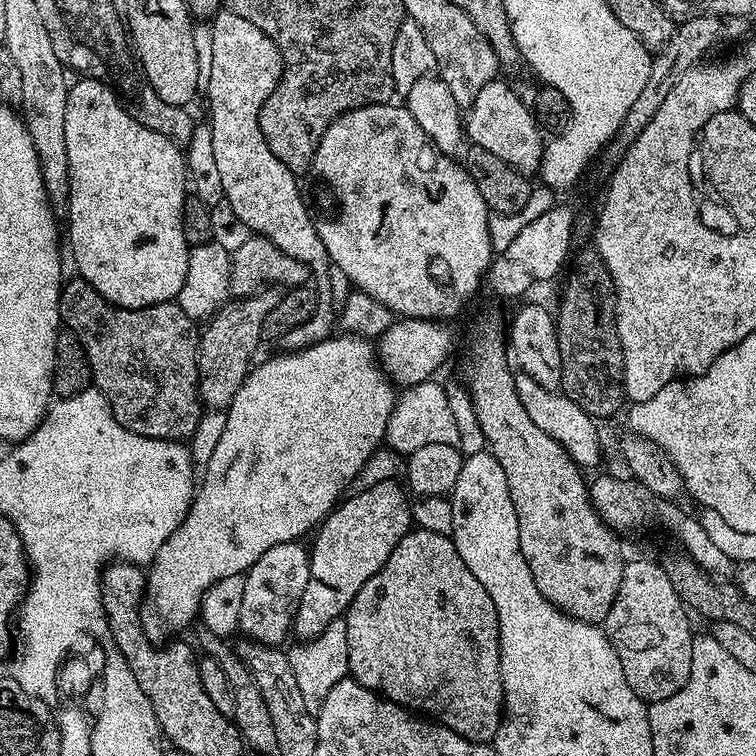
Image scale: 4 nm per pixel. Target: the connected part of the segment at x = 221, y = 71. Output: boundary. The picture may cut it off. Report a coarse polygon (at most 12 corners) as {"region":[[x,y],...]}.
{"region":[[231,10],[211,17],[206,120],[223,203],[313,277],[330,272],[297,173],[260,111],[284,59]]}

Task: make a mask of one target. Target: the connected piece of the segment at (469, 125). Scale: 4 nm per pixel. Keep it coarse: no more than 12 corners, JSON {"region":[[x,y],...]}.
{"region":[[503,78],[478,90],[466,136],[522,173],[546,143],[533,109]]}

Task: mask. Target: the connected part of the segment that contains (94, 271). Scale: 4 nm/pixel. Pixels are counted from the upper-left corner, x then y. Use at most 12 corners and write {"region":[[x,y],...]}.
{"region":[[80,78],[66,98],[79,279],[120,308],[175,301],[181,145]]}

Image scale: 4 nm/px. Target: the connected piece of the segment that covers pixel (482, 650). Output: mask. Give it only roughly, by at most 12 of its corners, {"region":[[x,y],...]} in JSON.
{"region":[[417,527],[354,594],[351,679],[475,744],[498,614]]}

